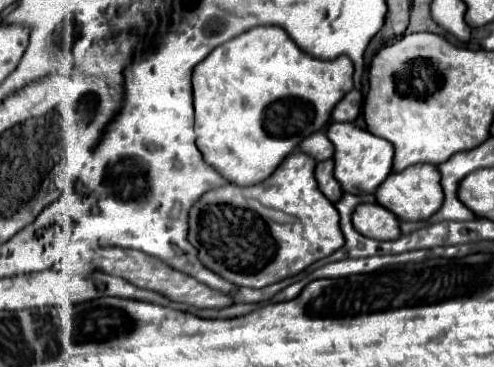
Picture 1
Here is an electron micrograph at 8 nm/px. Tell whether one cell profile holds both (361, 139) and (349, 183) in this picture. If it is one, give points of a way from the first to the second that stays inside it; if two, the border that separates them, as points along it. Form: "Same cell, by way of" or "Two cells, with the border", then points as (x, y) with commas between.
Same cell, by way of (374, 143), (372, 153), (365, 164), (362, 177)

